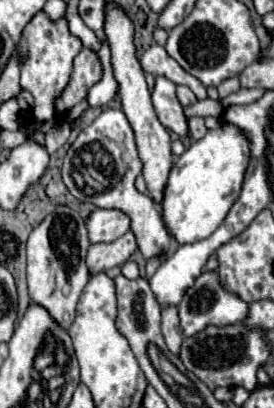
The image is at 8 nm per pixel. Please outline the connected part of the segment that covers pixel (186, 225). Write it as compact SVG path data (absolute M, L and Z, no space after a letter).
M224 122L216 130L194 142L170 170L162 200L162 218L178 244L208 238L226 218L230 206L238 200L244 174L250 160L250 140L234 124Z

